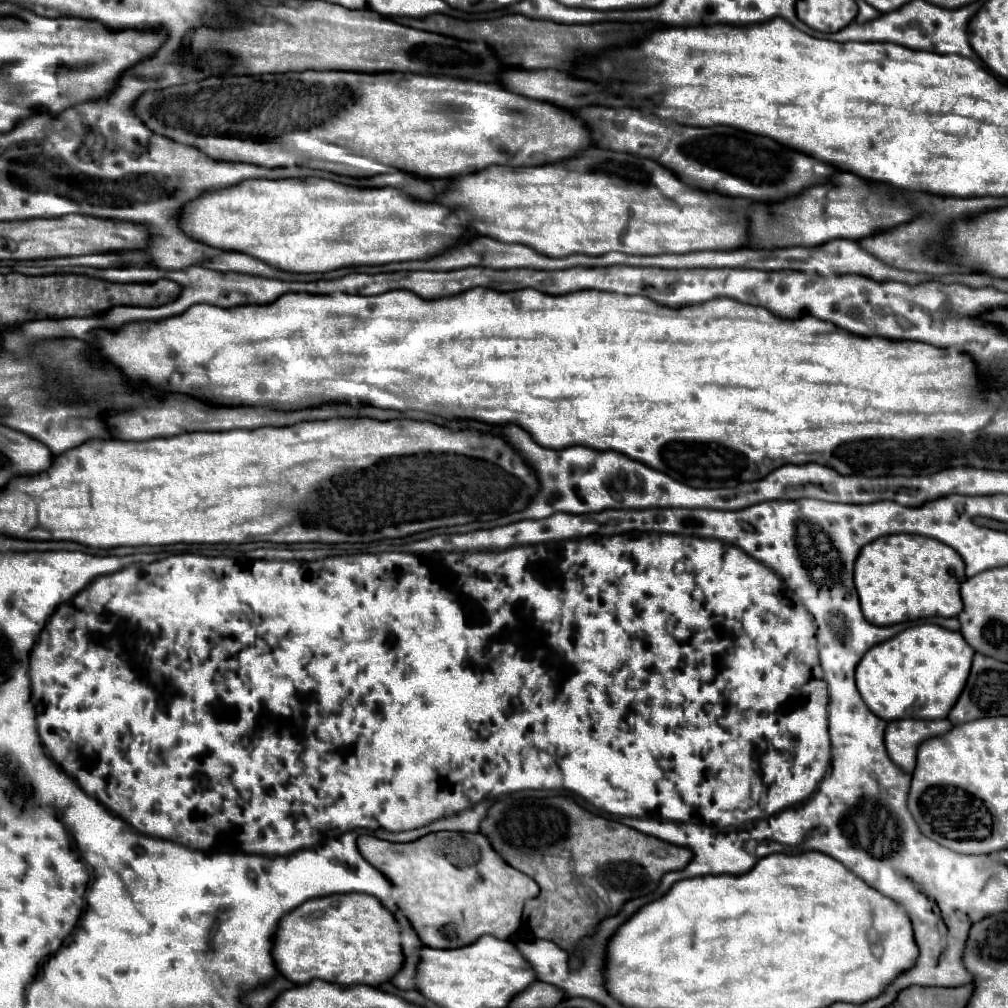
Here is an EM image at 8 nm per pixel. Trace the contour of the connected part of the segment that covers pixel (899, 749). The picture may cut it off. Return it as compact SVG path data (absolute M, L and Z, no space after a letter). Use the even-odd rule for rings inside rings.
M898 719L890 721L886 727L886 749L890 759L906 773L912 773L916 767L916 749L922 741L944 735L952 729L948 719L938 721L920 721L920 719Z

